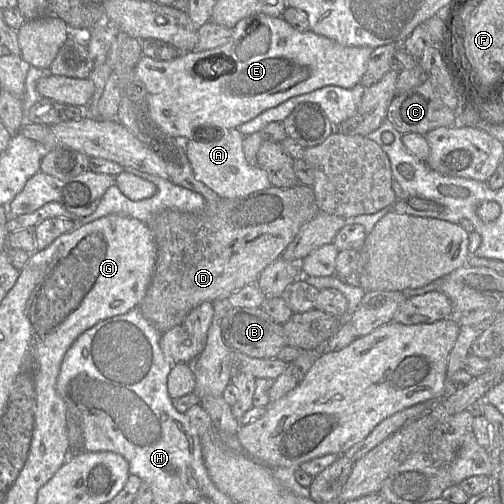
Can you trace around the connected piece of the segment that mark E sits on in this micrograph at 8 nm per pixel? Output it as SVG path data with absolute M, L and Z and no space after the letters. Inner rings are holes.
M254 14L236 24L231 40L223 46L184 52L170 61L158 61L142 56L134 67L134 73L145 86L149 114L153 122L163 132L184 144L196 133L204 133L203 130L224 131L237 128L292 97L325 86L352 88L361 82L372 51L370 47L341 45L310 30L300 32L289 25L282 16ZM217 49L220 49L220 55L213 59L213 74L210 77L198 74L196 67L202 65L199 62L216 53Z

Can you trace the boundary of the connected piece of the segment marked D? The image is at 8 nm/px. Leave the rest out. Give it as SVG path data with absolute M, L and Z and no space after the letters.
M300 183L292 188L278 188L270 186L269 188L254 192L242 198L222 198L218 203L206 203L204 209L197 213L186 213L176 209L165 209L161 211L151 220L150 223L146 223L150 227L155 239L157 259L154 273L152 275L152 279L146 291L145 297L138 306L142 315L162 334L174 326L181 325L187 314L201 303L212 303L217 299L227 299L233 292L249 284L256 283L260 273L269 264L281 257L283 251L292 242L299 229L306 222L311 220L319 211L320 210L316 203L313 188Z

